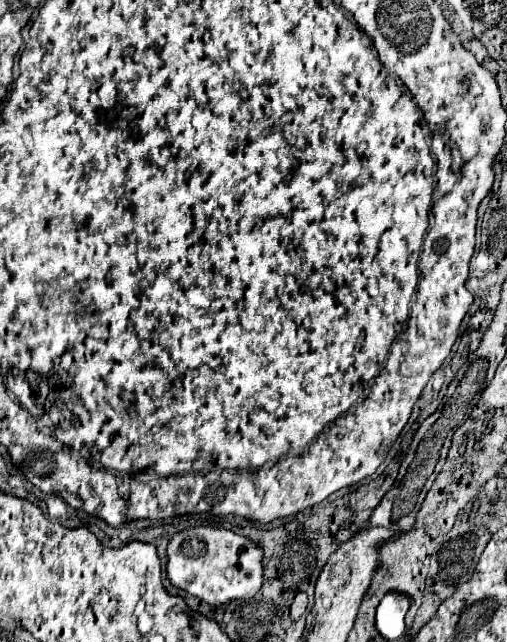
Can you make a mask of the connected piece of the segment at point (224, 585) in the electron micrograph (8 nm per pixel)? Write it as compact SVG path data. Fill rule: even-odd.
M197 526L177 532L167 546L167 578L173 586L210 605L255 596L263 586L263 548L225 528Z

